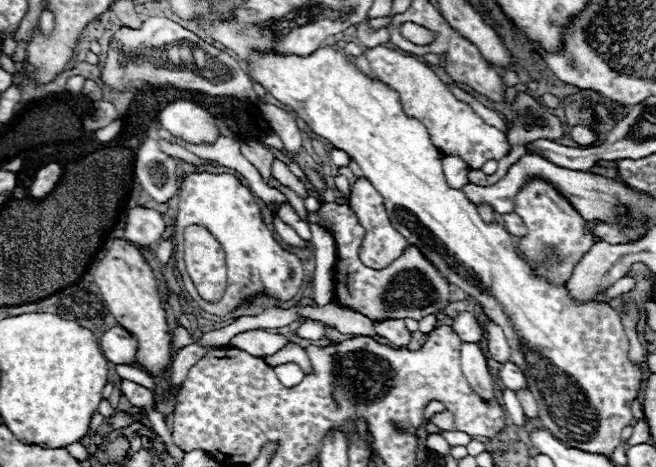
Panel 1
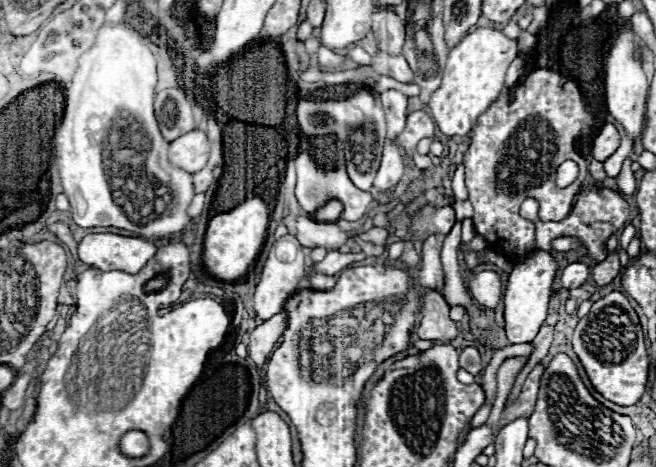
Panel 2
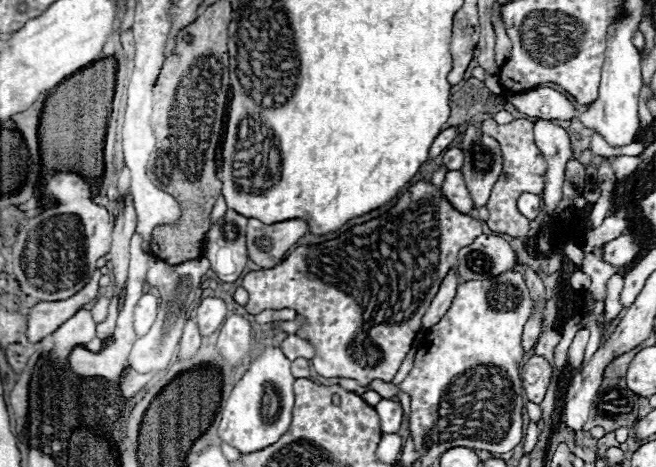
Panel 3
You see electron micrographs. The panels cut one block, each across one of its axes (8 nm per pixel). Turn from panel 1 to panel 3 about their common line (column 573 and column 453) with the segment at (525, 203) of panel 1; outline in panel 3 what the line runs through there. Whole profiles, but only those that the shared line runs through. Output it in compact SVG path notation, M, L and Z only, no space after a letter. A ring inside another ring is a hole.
M430 180L410 184L394 200L392 208L378 218L352 226L348 232L320 244L298 246L284 262L274 268L248 272L242 286L248 290L250 300L244 306L248 314L262 310L292 308L302 318L300 338L308 340L316 354L312 358L314 370L324 378L352 378L360 386L368 386L380 378L392 382L404 356L408 354L414 336L420 330L422 316L436 296L442 280L458 266L458 248L472 244L482 234L482 222L474 216L458 212Z

